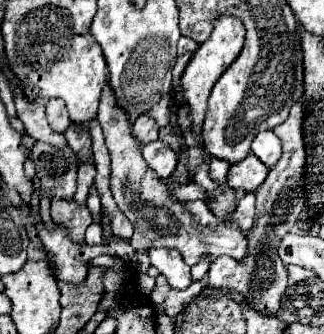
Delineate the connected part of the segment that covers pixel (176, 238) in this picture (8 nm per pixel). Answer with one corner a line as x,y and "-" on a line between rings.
109,83
105,85
105,91
101,95
101,105
97,119
103,127
105,143
111,153
111,193
117,201
119,209
127,215
127,219
133,223
135,233
131,239
131,245
135,251
151,249
151,247
175,247
183,253
185,263
195,265
201,259
217,259
221,255
229,255
237,261
243,261
247,257
247,233
225,215
223,225
219,227
203,227
193,221
193,215
185,207
185,203
177,201
175,195
167,189
167,183
157,177
153,169
147,167
143,155
141,155
141,143
137,143
137,137
133,135
133,125
129,115
117,107
117,101
113,99
113,89

